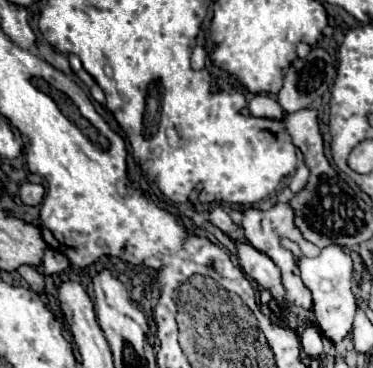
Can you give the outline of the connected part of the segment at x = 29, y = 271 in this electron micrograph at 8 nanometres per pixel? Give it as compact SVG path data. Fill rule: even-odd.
M21 265L19 269L17 269L17 273L31 285L31 289L33 291L37 291L39 295L43 295L43 285L45 285L45 281L43 281L43 275L41 273L37 273L33 267L29 267L29 265Z

